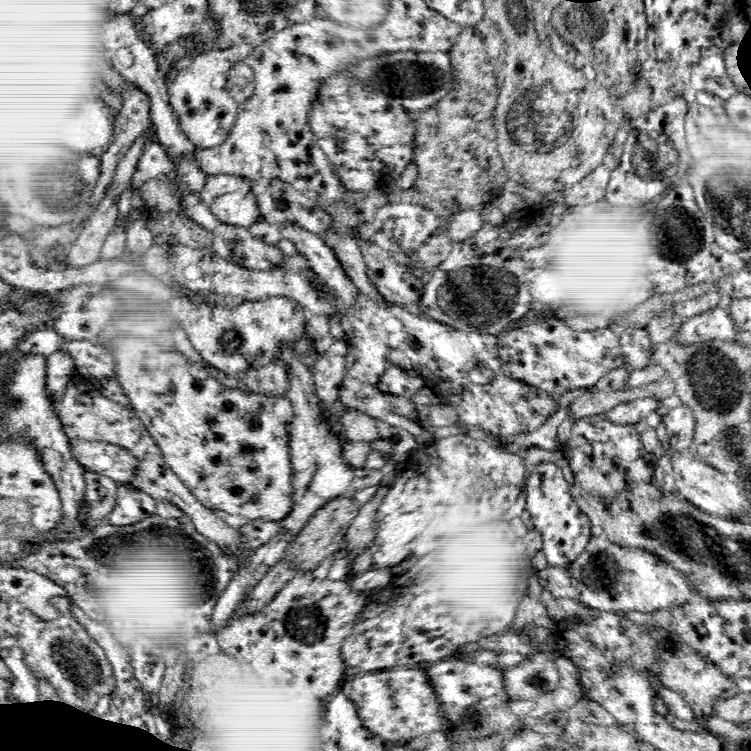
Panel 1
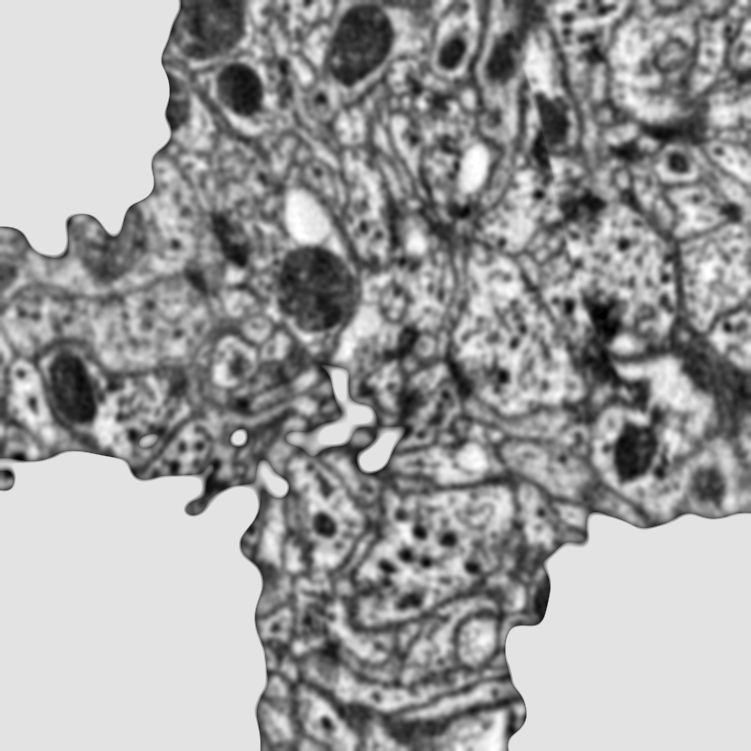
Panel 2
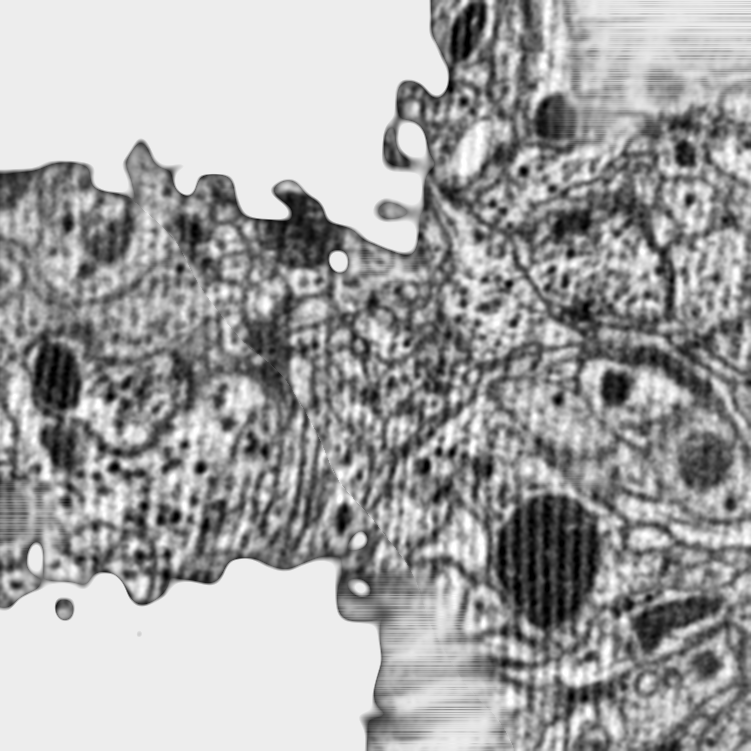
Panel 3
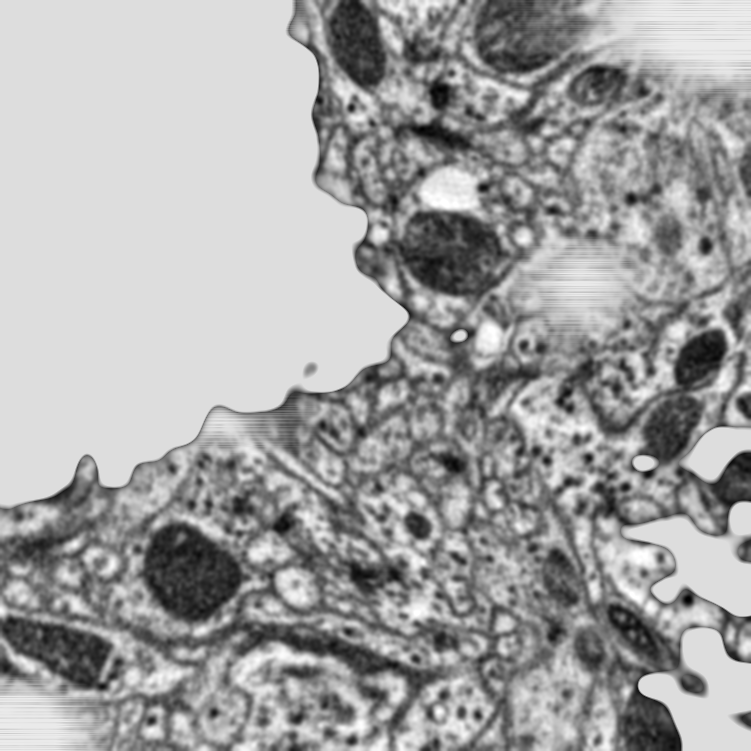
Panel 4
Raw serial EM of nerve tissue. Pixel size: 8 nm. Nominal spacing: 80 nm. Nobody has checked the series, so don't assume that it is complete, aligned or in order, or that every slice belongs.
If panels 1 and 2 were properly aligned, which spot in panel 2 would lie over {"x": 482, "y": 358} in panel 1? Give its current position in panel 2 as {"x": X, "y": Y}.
{"x": 378, "y": 297}

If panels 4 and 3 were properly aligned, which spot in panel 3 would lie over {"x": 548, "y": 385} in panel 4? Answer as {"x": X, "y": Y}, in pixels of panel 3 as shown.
{"x": 219, "y": 378}

